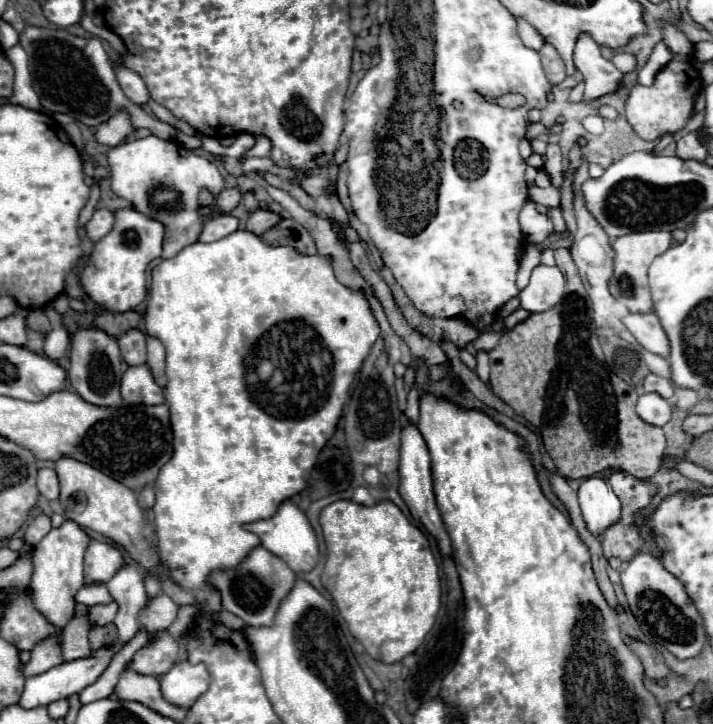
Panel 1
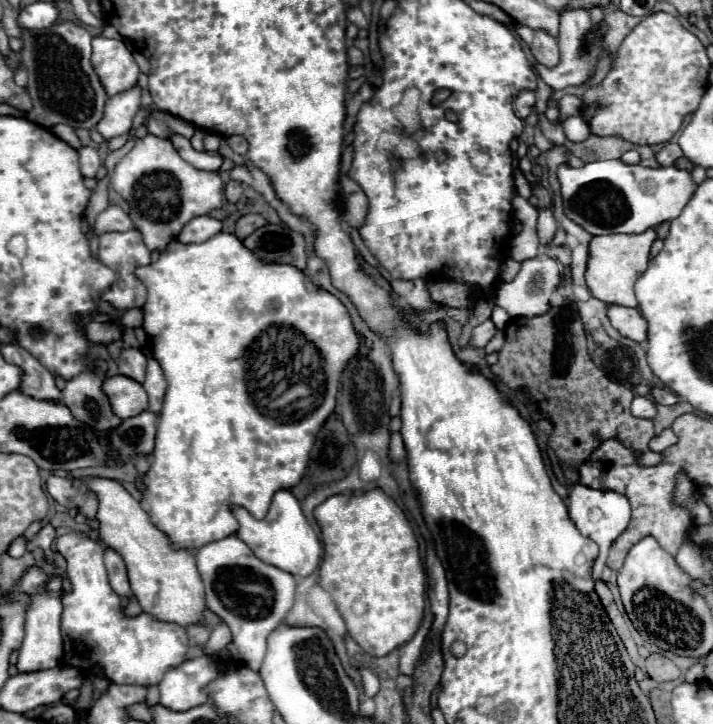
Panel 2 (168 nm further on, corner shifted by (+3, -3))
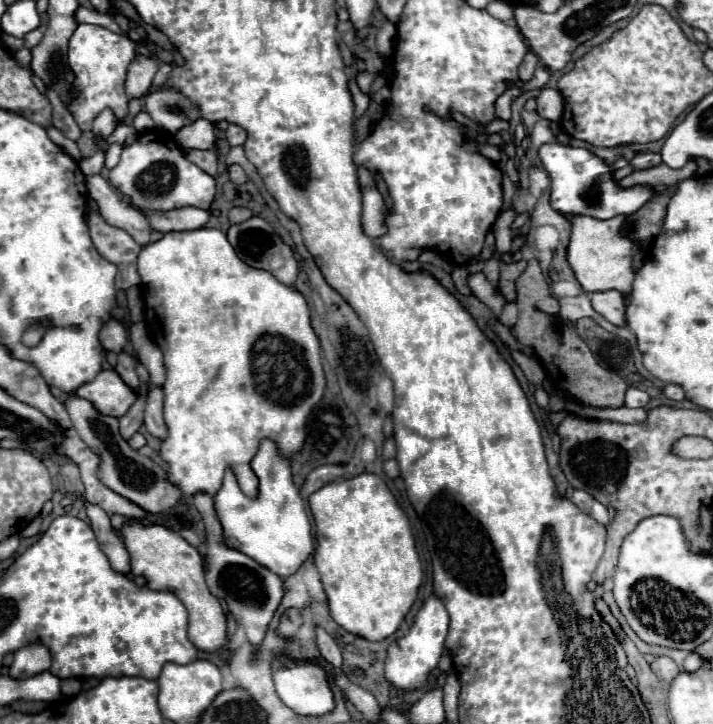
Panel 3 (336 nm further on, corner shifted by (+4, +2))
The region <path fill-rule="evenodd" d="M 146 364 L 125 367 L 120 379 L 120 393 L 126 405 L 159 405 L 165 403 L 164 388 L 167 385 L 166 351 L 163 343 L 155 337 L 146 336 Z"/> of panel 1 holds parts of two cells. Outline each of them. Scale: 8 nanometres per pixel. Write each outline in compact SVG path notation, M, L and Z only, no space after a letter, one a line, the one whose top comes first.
M146 336L147 359L146 364L153 374L155 383L165 388L167 385L166 376L166 351L163 343L155 337Z
M147 364L125 367L120 379L120 393L126 405L159 405L165 403L164 388L155 383Z

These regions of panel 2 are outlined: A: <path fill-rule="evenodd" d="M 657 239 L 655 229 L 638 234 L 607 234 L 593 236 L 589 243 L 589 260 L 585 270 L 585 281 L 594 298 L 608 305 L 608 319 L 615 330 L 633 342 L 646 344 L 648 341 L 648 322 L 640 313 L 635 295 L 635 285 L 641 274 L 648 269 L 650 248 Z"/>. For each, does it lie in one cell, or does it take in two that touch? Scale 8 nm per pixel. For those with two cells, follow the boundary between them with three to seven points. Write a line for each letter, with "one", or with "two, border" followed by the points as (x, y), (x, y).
A: two, border (608, 305), (613, 303), (628, 307), (638, 307)

